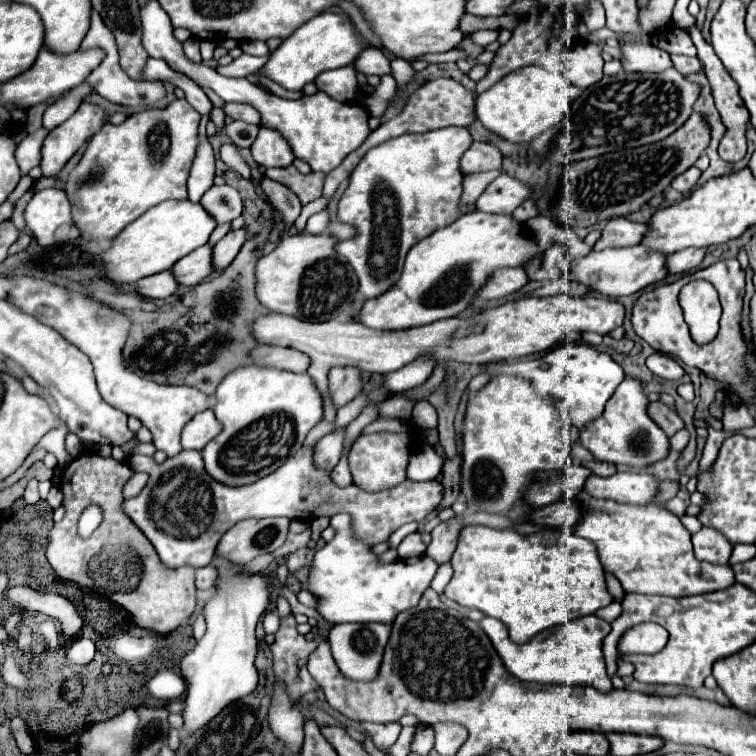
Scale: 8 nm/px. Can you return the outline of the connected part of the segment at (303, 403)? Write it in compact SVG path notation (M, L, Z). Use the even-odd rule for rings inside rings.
M241 366L217 386L215 418L223 430L203 450L205 470L227 486L243 486L275 472L303 444L307 432L323 418L323 402L307 374Z

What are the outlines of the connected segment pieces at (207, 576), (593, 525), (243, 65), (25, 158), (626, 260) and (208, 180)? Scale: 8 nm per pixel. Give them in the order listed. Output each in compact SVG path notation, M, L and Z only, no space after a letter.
M209 564L205 568L199 568L195 572L197 590L213 590L217 586L217 580L219 580L219 570L213 564Z
M581 490L581 494L577 494L575 500L581 502L581 506L585 506L585 518L581 518L581 522L577 522L577 526L573 526L573 534L581 536L585 540L593 540L593 544L597 546L597 554L603 564L603 570L613 574L621 582L625 592L657 594L657 596L675 598L675 596L693 596L693 594L723 590L735 582L733 570L729 564L719 566L719 564L699 562L695 558L691 540L689 540L689 532L685 530L681 520L667 508L655 506L655 504L633 506L633 504L621 504L621 502L613 502L613 500L605 500L605 498L593 498L593 496L585 494L585 490Z
M241 54L229 66L219 66L217 72L225 74L225 76L233 76L233 78L247 78L249 74L255 74L265 62L267 62L267 56L257 58L251 54Z
M41 128L33 134L27 134L27 138L17 146L15 158L17 158L17 164L19 164L23 176L27 176L29 170L41 162L41 152L39 150L41 150L41 144L43 144L45 136L47 136L47 130Z
M633 246L633 248L609 248L609 250L591 250L587 256L579 258L573 268L571 276L573 280L593 288L597 294L605 298L619 298L627 294L635 294L643 290L649 284L657 284L667 276L665 270L665 254L657 254L647 250L645 246Z
M202 116L198 127L197 156L189 172L189 200L191 202L199 202L201 196L213 186L213 178L215 178L215 156L206 135L206 125L209 120L209 116Z

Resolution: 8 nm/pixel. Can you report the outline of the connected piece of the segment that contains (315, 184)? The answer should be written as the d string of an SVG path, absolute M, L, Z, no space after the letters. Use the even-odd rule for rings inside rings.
M289 166L289 168L269 168L265 172L265 176L275 180L275 182L281 182L289 190L293 190L303 204L307 204L307 202L311 202L311 200L321 196L323 180L325 180L325 176L317 174L317 172L301 174L301 172L295 170L295 166Z

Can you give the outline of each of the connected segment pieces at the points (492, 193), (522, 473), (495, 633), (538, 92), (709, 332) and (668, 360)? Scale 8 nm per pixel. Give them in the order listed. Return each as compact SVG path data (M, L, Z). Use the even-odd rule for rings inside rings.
M502 173L477 198L477 210L489 214L511 214L530 194L527 185Z
M495 374L469 398L461 464L461 492L469 508L491 514L507 512L521 498L531 472L559 470L567 458L569 446L563 442L555 398L539 396L529 380Z
M591 614L577 620L571 620L563 626L543 630L535 634L529 642L517 644L509 638L507 626L501 620L485 616L481 622L481 628L493 642L497 654L505 662L505 668L523 682L539 682L539 684L593 686L597 690L608 693L613 689L611 679L607 678L605 660L602 652L603 638L609 634L611 626L603 618Z
M525 66L503 76L495 86L481 92L475 100L475 114L483 126L511 142L531 142L547 128L559 124L571 102L583 90L565 80L561 74L553 74L541 66Z
M691 280L681 288L679 304L685 312L685 322L695 342L705 344L713 340L719 330L721 318L717 290L707 280Z
M653 354L651 358L647 358L647 366L653 374L665 380L679 380L685 374L683 368L671 356L663 356L663 354Z

